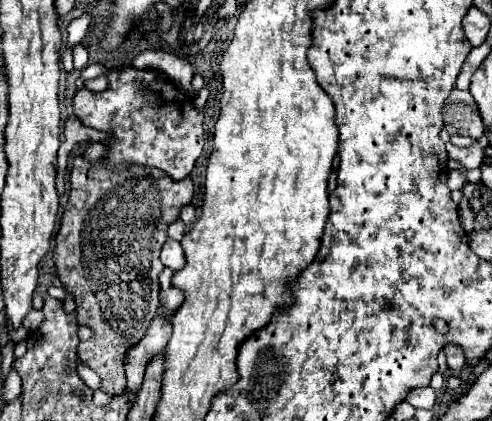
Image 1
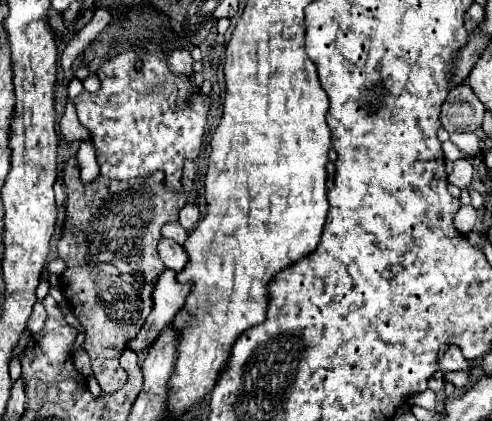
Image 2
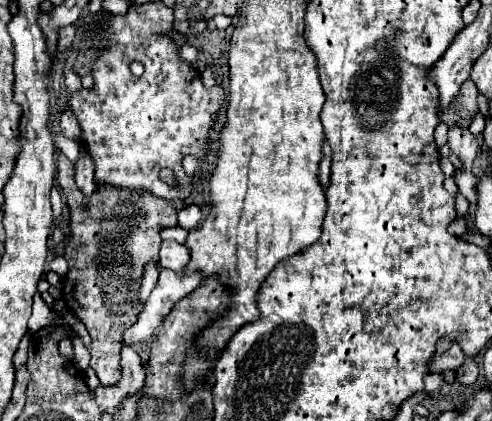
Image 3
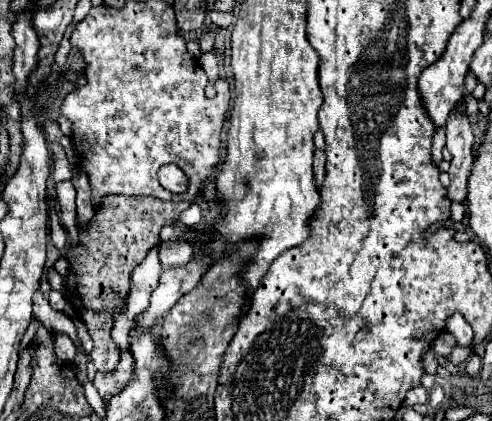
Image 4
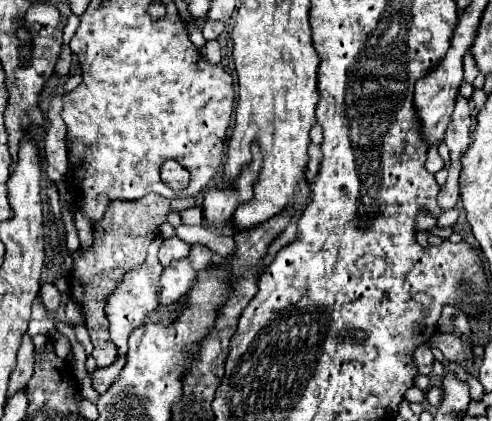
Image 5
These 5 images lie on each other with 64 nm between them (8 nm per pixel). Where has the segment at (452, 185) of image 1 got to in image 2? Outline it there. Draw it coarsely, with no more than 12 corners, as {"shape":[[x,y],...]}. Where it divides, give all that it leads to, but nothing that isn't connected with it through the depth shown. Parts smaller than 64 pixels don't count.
{"shape":[[467,160],[453,162],[448,182],[465,189],[470,185],[473,165]]}

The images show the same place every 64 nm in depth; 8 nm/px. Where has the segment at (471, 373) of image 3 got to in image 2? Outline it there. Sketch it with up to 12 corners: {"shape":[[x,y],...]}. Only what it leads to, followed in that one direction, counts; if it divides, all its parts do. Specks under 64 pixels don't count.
{"shape":[[464,370],[446,374],[446,380],[462,388],[470,382],[470,372]]}

